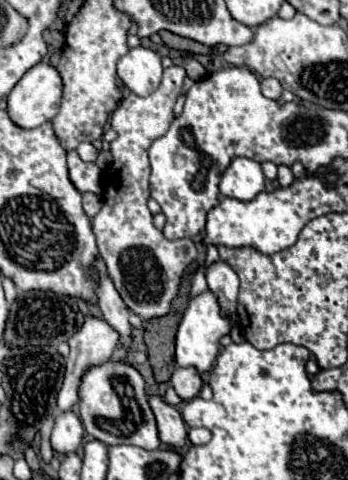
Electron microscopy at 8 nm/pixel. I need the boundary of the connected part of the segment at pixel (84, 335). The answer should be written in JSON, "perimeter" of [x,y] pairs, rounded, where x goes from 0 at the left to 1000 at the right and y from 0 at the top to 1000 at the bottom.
{"perimeter":[[[250,660],[239,681],[198,706],[198,723],[204,723],[204,735],[193,744],[193,769],[187,769],[187,794],[181,794],[181,806],[164,823],[164,852],[170,856],[204,856],[216,848],[216,840],[227,835],[227,802],[233,802],[233,785],[250,777],[250,769],[261,765],[279,765],[279,760],[296,760],[313,752],[330,719],[336,719],[342,702],[336,702],[336,690],[325,681],[307,677],[307,669],[296,665],[273,665],[273,660]]]}

